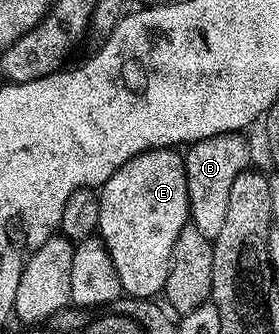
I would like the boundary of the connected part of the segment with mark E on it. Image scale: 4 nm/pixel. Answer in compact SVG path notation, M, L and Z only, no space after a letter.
M172 147L153 148L131 158L101 185L97 205L97 232L111 258L122 293L141 300L156 297L167 282L175 238L179 238L181 231L189 224L189 199L182 153Z

